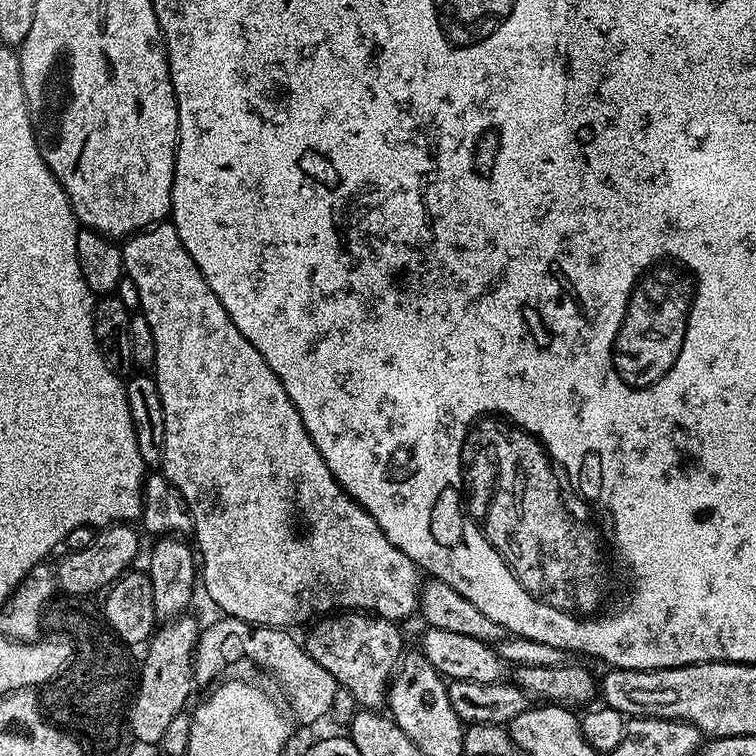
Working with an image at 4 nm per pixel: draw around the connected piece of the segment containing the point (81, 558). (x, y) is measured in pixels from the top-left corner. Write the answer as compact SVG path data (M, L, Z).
M131 523L110 524L93 535L90 546L77 552L65 551L64 557L54 564L56 582L61 593L81 598L92 598L95 592L103 593L133 567L140 552L141 533L135 532Z

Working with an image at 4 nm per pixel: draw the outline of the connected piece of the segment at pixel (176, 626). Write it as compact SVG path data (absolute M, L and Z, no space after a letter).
M192 614L177 616L157 627L148 641L144 652L144 665L138 668L138 683L126 717L126 728L136 740L144 744L159 745L162 734L175 716L185 711L184 703L194 689L194 653L200 638L201 625L196 625Z

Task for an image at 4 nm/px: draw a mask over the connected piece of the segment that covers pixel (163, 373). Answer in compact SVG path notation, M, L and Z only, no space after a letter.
M170 222L153 224L152 227L127 237L122 251L126 276L138 288L139 311L146 318L146 322L150 322L150 334L154 334L154 375L158 394L162 398L162 414L166 418L162 474L179 490L192 515L192 532L196 536L195 547L198 549L198 572L202 577L205 594L224 611L221 613L225 617L262 628L296 630L299 624L304 624L307 620L312 622L337 610L363 610L395 622L403 622L411 612L415 613L420 603L421 569L410 558L406 558L406 554L402 554L402 550L398 550L398 546L394 546L390 538L386 538L382 526L378 526L372 515L354 497L346 494L334 474L330 474L330 466L326 466L322 454L318 454L318 446L314 446L294 402L290 402L290 394L286 394L274 370L266 366L262 354L254 350L254 346L250 346L238 326L234 326L230 314L226 314L222 302L218 302L214 290L210 290L210 286L202 278L194 258L190 258L186 246L182 246L175 226Z

